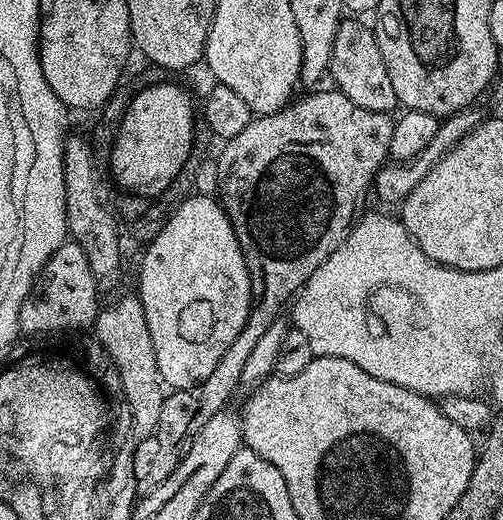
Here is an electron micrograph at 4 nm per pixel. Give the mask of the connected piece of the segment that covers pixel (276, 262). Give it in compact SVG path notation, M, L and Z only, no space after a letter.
M323 89L312 90L315 91L312 95L307 95L299 101L297 99L284 107L282 111L275 111L272 115L252 117L249 125L245 125L245 129L241 129L241 133L237 133L237 137L228 139L222 144L223 152L221 152L222 147L218 152L217 177L219 178L219 189L217 198L223 204L223 212L229 217L229 221L237 233L237 241L241 245L241 253L247 262L249 281L251 282L251 312L247 318L247 324L241 329L241 333L237 333L237 337L233 337L233 345L229 345L229 349L225 349L225 357L221 357L221 361L217 361L216 367L213 368L213 373L209 373L209 377L205 377L203 383L200 383L198 387L172 390L164 398L161 405L161 417L155 426L154 436L142 440L134 448L133 473L135 474L137 491L140 496L147 495L157 485L161 485L161 481L165 481L173 473L173 469L177 469L177 465L183 460L183 452L187 444L195 438L195 434L201 429L201 425L205 425L205 421L209 421L209 417L213 417L219 411L224 410L228 406L227 402L230 401L231 394L237 389L240 390L241 373L245 369L245 361L257 345L257 340L265 334L265 329L269 329L269 325L273 325L275 319L280 318L284 314L285 308L292 302L293 296L300 287L305 285L307 278L327 260L329 253L333 253L333 249L337 249L337 245L341 245L341 241L345 241L345 237L351 232L352 227L357 222L357 216L360 214L359 206L366 201L367 195L369 199L369 192L372 190L376 173L379 172L380 167L388 162L391 155L395 119L385 111L370 111L369 109L361 109L361 105L353 105L353 101L349 101L349 97L345 97L345 93L341 93L338 89L330 89L331 91L319 90Z

